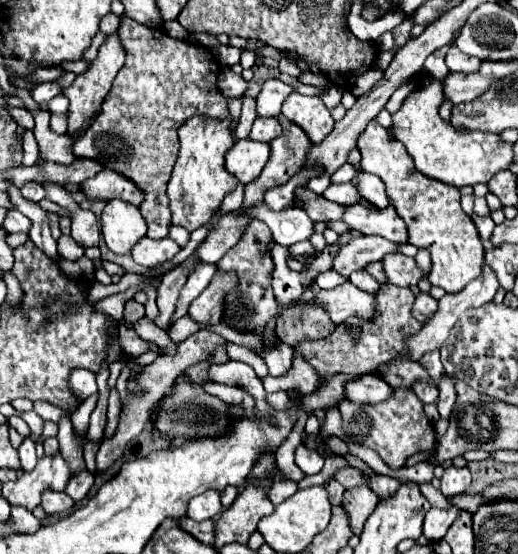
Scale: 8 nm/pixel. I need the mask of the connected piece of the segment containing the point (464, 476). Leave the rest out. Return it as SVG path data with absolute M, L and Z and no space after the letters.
M447 467L443 477L441 477L441 493L445 497L455 497L461 493L467 493L471 485L471 473L467 467L459 469L459 467Z

